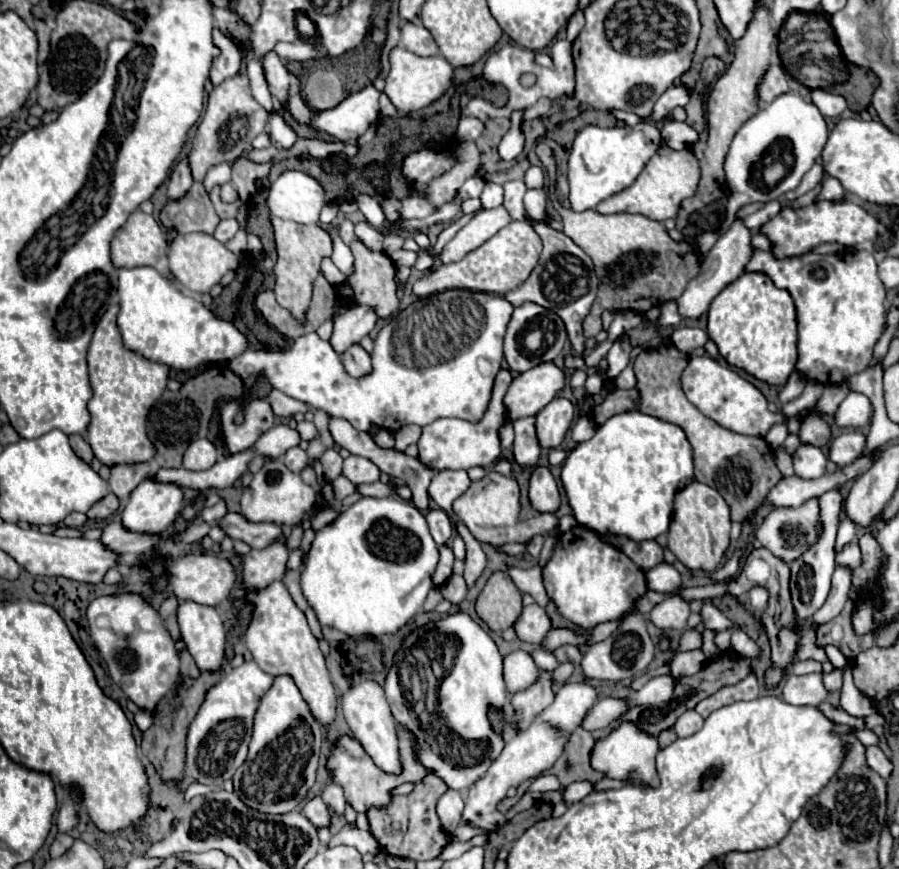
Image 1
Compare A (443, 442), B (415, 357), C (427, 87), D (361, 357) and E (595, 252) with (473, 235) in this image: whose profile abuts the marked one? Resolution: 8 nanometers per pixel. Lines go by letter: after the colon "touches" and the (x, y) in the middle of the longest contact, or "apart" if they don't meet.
A: apart
B: apart
C: apart
D: apart
E: apart

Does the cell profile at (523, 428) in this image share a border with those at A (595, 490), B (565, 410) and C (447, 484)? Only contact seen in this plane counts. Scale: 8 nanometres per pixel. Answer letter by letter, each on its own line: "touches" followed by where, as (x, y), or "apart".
A: apart
B: touches (536, 433)
C: apart

